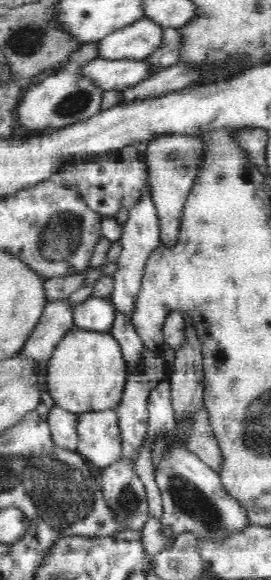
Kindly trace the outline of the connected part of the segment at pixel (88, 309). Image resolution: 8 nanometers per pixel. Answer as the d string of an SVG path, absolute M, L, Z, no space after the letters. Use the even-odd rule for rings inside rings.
M90 296L73 307L74 327L94 332L110 332L117 309L111 298Z

